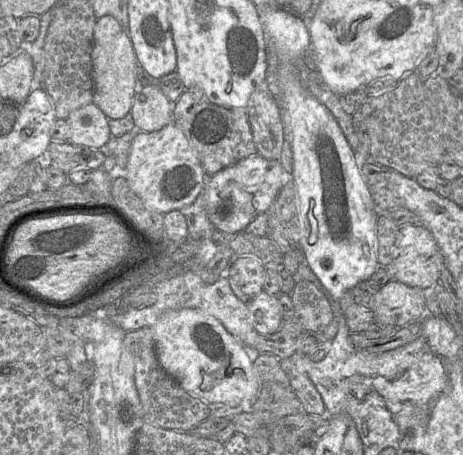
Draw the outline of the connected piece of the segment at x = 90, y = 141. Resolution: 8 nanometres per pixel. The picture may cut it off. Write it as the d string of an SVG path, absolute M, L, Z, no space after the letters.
M93 102L74 110L66 119L70 128L70 143L104 150L112 137L109 119Z

